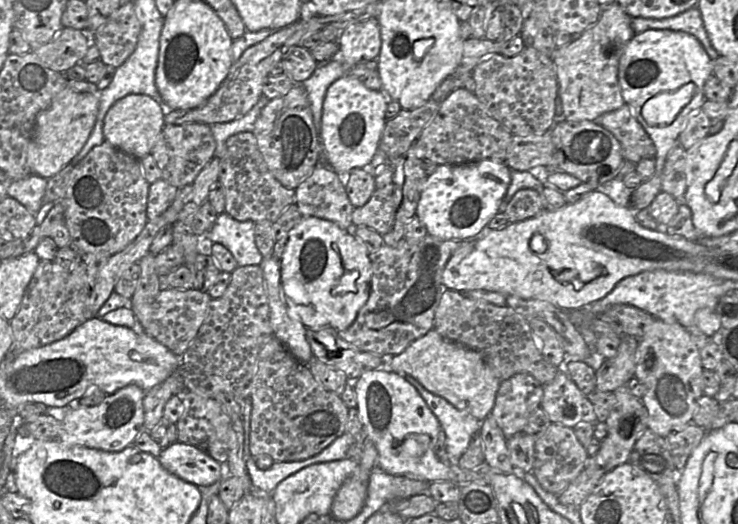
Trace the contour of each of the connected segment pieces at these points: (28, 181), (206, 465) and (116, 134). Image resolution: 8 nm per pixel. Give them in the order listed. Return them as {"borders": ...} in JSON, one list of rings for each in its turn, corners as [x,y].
{"borders":[[[[31,174],[20,180],[8,181],[7,194],[35,215],[43,205],[47,183],[46,178]]],[[[169,444],[158,460],[167,471],[197,487],[212,485],[223,478],[221,463],[189,444]]],[[[129,94],[118,100],[106,113],[103,123],[104,139],[114,147],[142,159],[152,149],[165,126],[166,108],[152,97],[144,94]]]]}

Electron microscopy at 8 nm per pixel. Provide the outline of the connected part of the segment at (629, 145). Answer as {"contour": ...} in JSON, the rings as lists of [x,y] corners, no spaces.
{"contour":[[[629,105],[607,112],[595,120],[620,142],[624,160],[637,164],[645,158],[655,158],[656,147]]]}

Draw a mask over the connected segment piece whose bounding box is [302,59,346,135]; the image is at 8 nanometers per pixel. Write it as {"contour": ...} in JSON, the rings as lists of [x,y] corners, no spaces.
{"contour":[[[330,59],[327,62],[318,62],[314,73],[302,83],[310,102],[313,122],[319,135],[327,89],[334,81],[344,75],[346,75],[346,71],[342,61]]]}

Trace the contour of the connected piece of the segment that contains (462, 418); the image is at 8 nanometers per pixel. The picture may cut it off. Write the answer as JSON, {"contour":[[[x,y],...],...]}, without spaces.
{"contour":[[[403,375],[412,384],[430,410],[440,421],[446,435],[446,451],[450,464],[458,465],[472,436],[481,429],[481,421],[466,411],[459,410],[445,398],[433,394],[411,375]]]}

